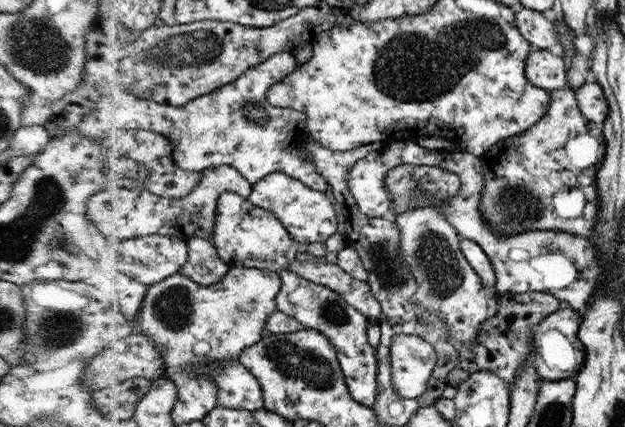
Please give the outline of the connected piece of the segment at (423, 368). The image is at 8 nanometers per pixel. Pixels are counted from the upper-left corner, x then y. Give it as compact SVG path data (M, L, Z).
M397 335L392 339L391 380L397 395L418 400L427 390L437 356L431 343L416 335Z

